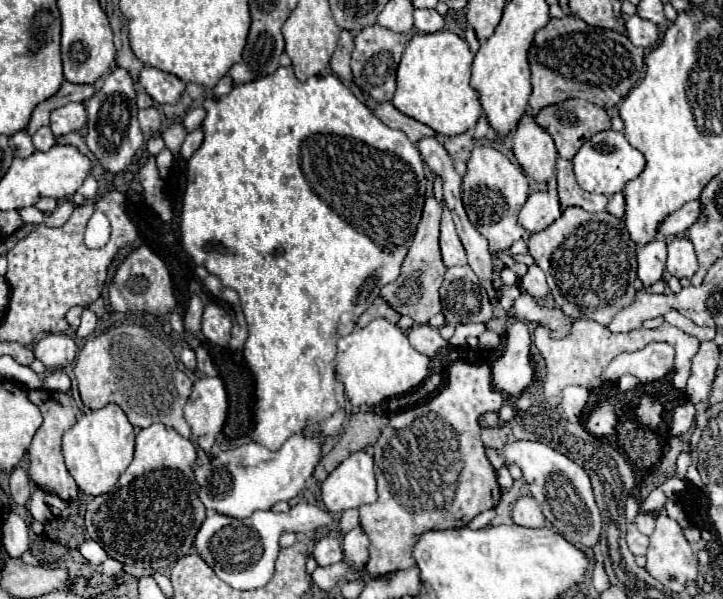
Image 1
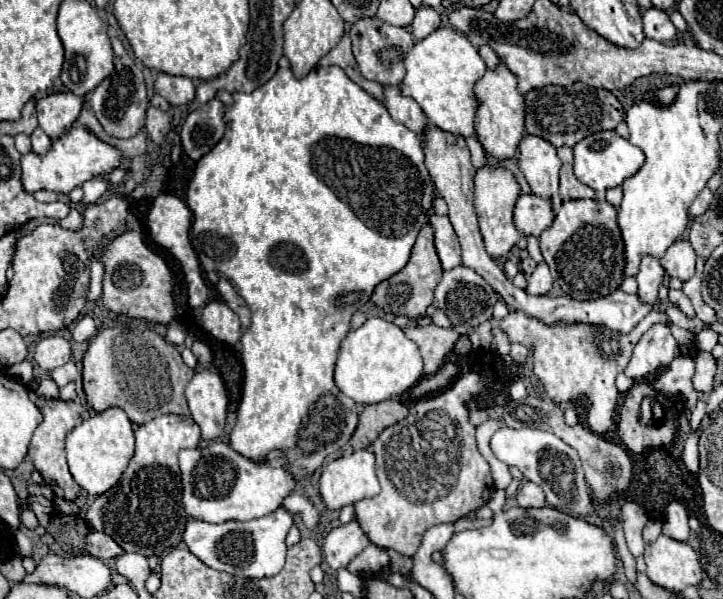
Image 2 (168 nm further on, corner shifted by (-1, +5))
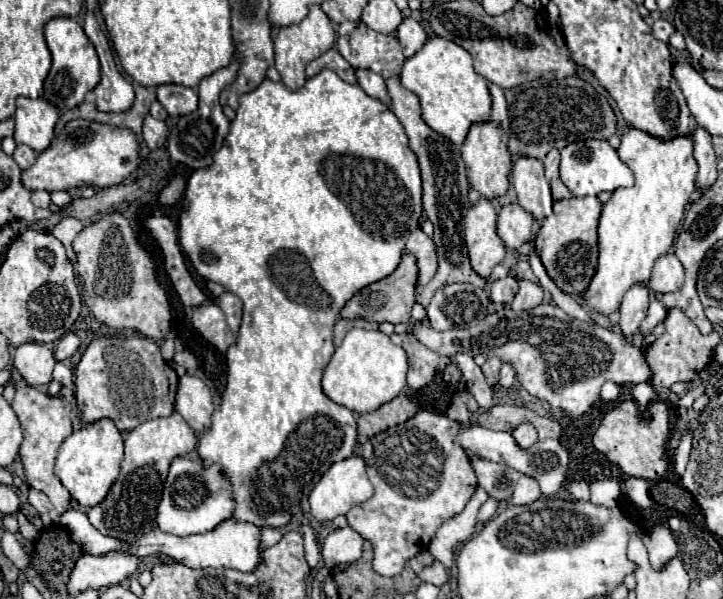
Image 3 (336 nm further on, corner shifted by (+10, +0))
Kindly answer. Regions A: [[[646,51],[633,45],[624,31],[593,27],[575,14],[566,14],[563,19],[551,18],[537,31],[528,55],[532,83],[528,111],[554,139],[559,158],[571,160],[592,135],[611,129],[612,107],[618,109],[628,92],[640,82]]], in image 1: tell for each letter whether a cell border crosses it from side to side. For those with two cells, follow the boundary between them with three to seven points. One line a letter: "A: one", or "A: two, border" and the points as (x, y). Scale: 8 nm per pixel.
A: two, border (610, 111), (589, 100), (572, 97), (544, 106), (536, 115)

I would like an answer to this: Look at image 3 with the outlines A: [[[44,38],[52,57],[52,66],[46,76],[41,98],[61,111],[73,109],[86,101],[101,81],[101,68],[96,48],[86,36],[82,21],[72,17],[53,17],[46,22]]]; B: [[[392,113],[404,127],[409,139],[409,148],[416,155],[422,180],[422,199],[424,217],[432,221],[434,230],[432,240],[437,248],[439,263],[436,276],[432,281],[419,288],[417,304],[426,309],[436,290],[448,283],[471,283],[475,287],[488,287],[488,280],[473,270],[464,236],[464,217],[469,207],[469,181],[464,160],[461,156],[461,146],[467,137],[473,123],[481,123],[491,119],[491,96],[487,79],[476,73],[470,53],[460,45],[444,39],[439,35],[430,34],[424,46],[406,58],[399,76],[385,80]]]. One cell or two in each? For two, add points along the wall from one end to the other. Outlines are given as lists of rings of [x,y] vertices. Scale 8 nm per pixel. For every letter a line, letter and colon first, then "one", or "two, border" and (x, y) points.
A: one
B: two, border (399, 76), (399, 83), (417, 98), (421, 118), (433, 130), (460, 146)

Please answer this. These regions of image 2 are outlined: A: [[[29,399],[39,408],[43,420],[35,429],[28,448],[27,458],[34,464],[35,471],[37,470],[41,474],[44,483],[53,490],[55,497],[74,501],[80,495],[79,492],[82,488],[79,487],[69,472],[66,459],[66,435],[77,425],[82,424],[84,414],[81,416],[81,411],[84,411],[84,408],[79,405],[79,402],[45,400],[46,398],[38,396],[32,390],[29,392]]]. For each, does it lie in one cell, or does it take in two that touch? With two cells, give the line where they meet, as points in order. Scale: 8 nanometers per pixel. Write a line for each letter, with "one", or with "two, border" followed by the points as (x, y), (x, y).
A: one

